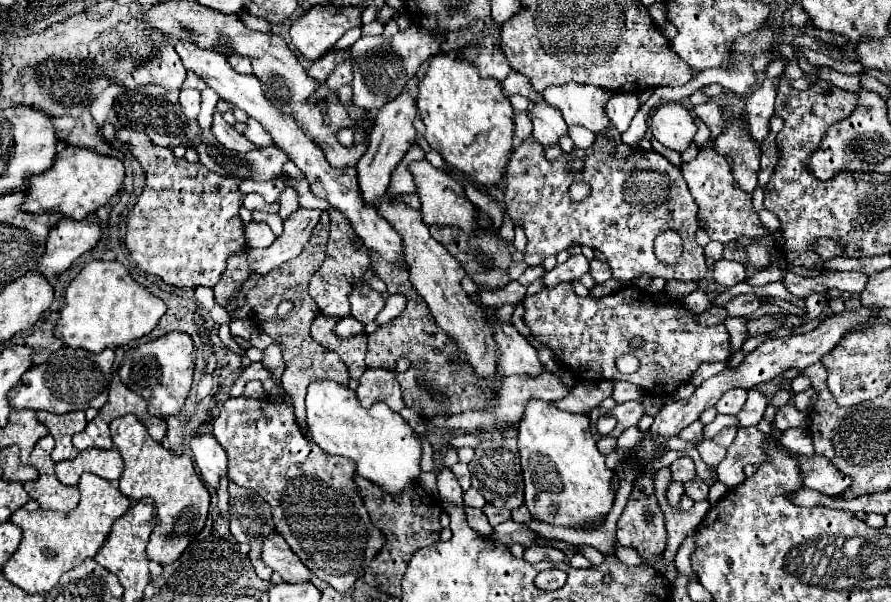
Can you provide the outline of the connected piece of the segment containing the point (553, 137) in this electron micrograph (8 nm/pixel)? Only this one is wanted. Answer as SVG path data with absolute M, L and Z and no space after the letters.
M545 101L531 105L531 121L533 121L533 137L543 147L557 143L559 137L567 133L567 123L563 121L561 113Z

